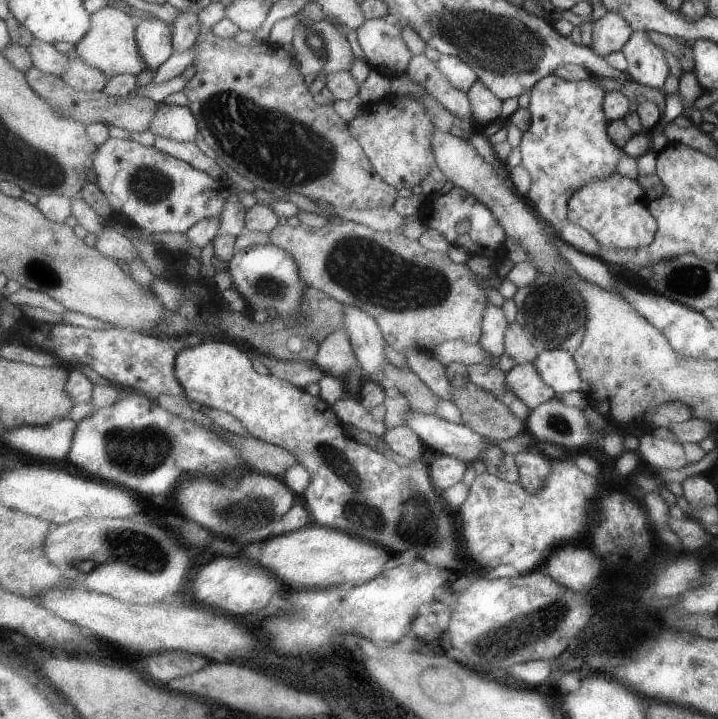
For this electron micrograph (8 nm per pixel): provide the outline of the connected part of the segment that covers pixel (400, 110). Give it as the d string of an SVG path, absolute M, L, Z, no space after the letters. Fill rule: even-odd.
M393 94L380 101L366 102L348 123L350 135L364 149L377 174L397 190L419 185L436 166L431 144L436 128L419 99Z

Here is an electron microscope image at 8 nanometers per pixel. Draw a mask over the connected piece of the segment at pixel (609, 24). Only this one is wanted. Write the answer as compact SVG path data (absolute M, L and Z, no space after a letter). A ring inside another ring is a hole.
M605 11L605 14L594 20L588 46L598 57L606 57L610 52L620 51L633 31L628 22L617 13Z

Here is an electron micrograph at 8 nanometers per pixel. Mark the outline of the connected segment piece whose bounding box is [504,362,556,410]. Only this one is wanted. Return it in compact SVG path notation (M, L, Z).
M533 363L514 365L506 372L504 387L516 396L529 410L551 400L556 392L537 374Z

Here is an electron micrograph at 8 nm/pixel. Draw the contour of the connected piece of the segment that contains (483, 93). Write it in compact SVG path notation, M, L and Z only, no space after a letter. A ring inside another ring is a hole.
M475 81L469 90L466 90L470 104L472 118L484 126L484 130L491 131L493 125L499 122L501 103L481 81Z

